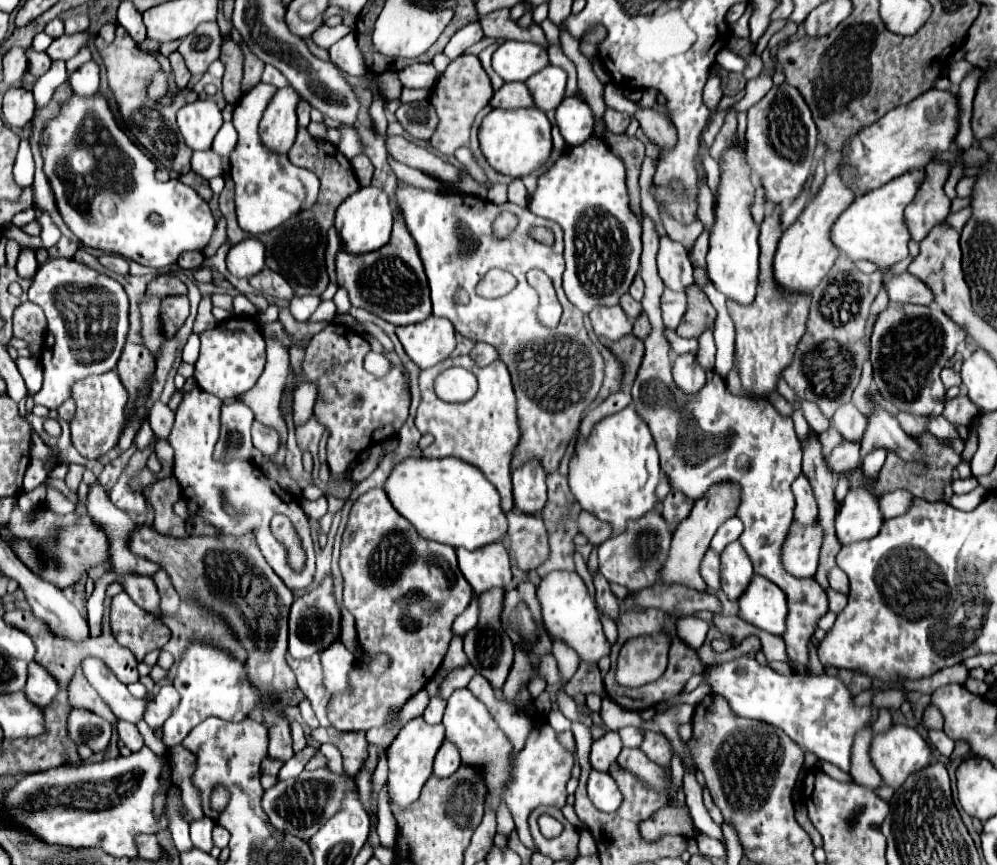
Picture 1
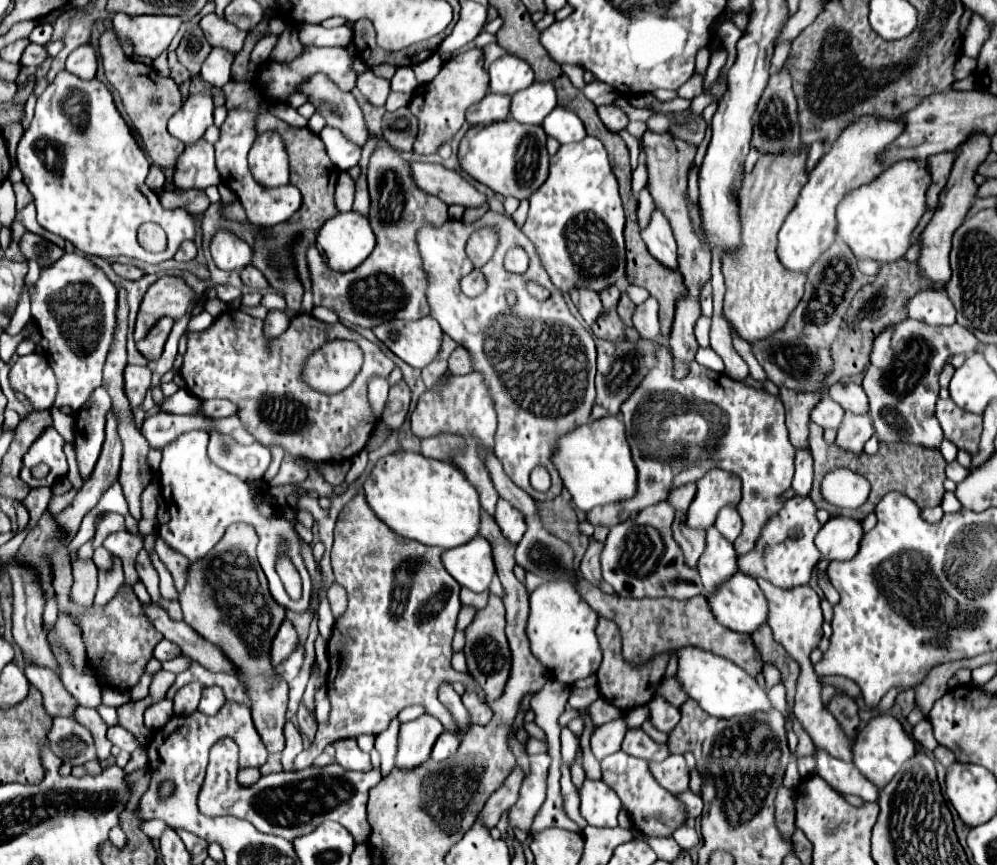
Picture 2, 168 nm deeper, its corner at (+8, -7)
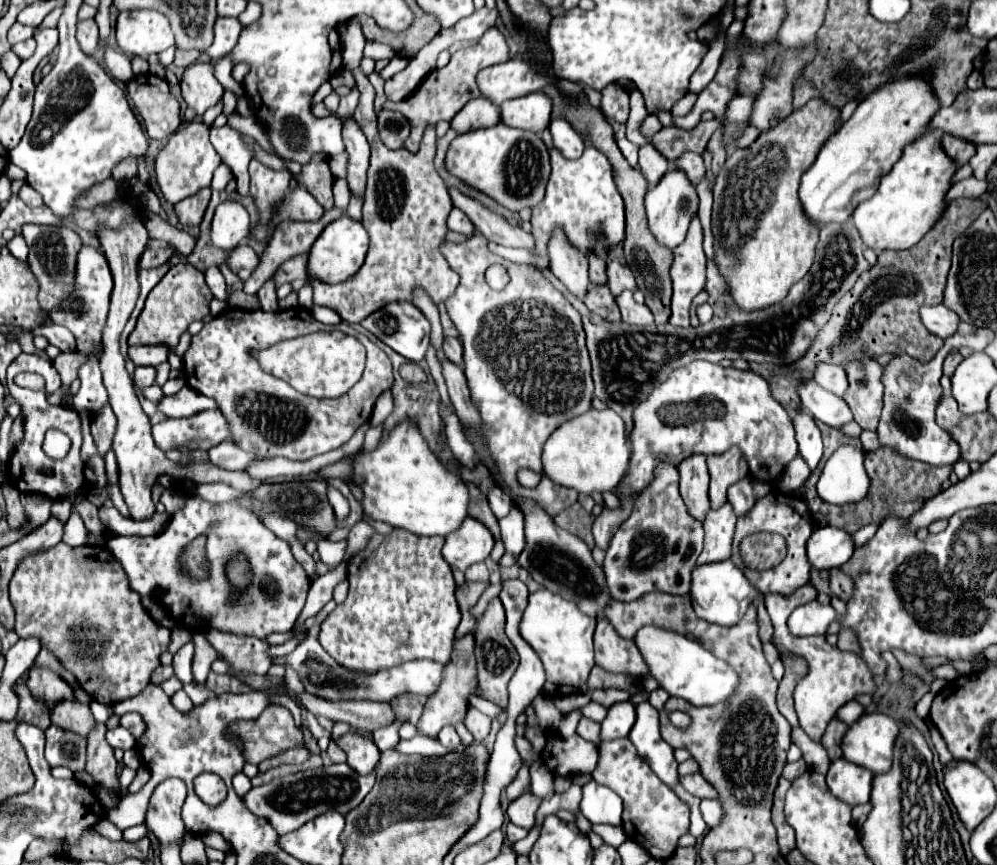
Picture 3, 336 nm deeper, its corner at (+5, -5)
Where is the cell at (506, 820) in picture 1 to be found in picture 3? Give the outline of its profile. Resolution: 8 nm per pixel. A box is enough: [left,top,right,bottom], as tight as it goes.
[464,705,490,741]

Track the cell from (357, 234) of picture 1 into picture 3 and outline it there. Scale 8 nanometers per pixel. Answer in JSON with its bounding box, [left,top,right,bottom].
[308,215,370,285]

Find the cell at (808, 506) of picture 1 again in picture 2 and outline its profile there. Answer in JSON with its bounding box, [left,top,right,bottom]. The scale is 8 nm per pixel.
[793,449,813,497]

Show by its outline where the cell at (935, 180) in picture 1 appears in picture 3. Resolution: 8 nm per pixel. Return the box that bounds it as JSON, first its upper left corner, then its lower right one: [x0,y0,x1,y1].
[940,135,976,167]

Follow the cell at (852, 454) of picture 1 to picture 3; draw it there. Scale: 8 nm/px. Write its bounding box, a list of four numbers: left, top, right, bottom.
[844,359,882,431]

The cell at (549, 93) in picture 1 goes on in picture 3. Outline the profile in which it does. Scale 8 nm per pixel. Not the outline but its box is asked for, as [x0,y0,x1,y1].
[500,91,552,133]

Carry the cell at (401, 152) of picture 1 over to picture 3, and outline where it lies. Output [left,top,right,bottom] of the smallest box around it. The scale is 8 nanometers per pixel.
[448,187,534,249]

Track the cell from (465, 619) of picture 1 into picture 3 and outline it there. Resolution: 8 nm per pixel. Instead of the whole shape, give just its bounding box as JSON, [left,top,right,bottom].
[466,563,490,583]

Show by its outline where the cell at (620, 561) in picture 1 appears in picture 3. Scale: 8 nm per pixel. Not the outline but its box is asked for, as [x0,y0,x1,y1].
[604,465,702,601]

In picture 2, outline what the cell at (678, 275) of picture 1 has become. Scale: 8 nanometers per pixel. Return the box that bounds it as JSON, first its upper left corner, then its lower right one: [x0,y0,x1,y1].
[641,207,677,269]

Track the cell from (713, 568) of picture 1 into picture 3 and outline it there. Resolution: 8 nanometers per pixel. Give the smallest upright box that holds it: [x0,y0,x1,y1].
[678,455,710,521]

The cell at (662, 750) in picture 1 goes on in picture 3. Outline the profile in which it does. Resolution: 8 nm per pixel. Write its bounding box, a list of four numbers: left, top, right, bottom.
[680,773,716,799]

